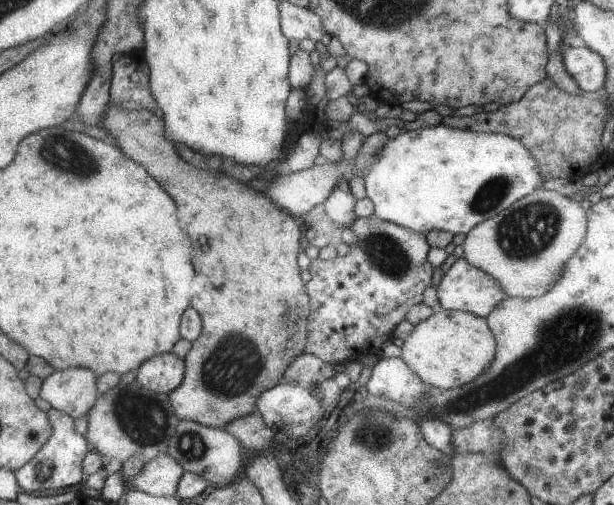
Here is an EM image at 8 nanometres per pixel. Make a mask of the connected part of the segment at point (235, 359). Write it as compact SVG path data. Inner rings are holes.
M110 102L106 109L103 121L97 125L104 128L115 140L115 146L125 154L129 159L132 159L136 164L145 166L144 170L149 170L149 174L153 174L153 178L157 178L157 182L161 182L161 186L165 186L169 190L169 196L173 198L173 202L177 202L177 216L181 218L181 230L185 230L185 234L209 234L211 236L193 236L191 242L191 252L193 252L193 270L197 270L197 278L193 278L193 284L201 284L201 290L197 292L197 298L193 298L193 306L199 314L201 314L201 338L197 338L191 343L191 349L187 352L183 359L184 362L184 377L180 386L169 393L168 400L172 406L173 415L176 416L176 422L184 421L193 422L203 427L213 429L224 429L224 427L237 418L249 415L255 411L257 401L261 394L272 389L281 380L285 370L289 368L289 362L295 360L297 354L304 353L305 350L305 326L308 326L307 312L309 312L309 304L307 304L307 291L303 290L303 282L299 278L299 266L295 262L297 254L299 254L299 238L301 238L301 230L299 224L295 222L294 216L289 216L285 212L281 212L279 208L275 208L271 204L269 198L263 198L261 194L233 182L227 176L221 176L217 172L205 172L205 170L197 170L193 166L185 166L185 162L181 162L181 156L177 154L176 146L173 142L169 142L164 134L163 120L151 114L151 111L144 109L123 111L114 108Z

